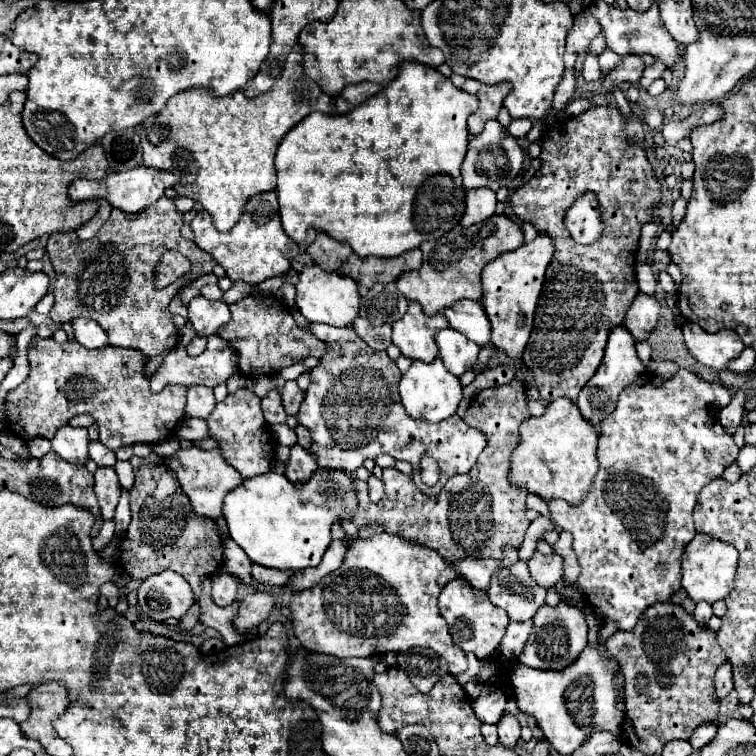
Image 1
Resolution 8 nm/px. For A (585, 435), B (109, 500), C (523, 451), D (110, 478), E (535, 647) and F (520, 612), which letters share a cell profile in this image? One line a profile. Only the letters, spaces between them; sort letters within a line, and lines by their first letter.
A C
B D
E
F

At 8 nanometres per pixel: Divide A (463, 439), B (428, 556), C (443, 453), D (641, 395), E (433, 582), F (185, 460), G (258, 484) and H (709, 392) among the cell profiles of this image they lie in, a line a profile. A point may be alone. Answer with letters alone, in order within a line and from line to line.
A C
B E
D H
F
G

